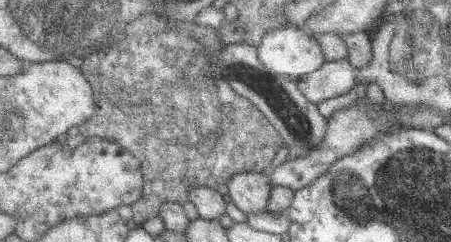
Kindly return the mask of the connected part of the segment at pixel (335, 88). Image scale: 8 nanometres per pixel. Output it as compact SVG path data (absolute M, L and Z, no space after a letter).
M346 58L328 61L321 68L298 79L302 92L315 103L343 95L357 83L357 68Z

